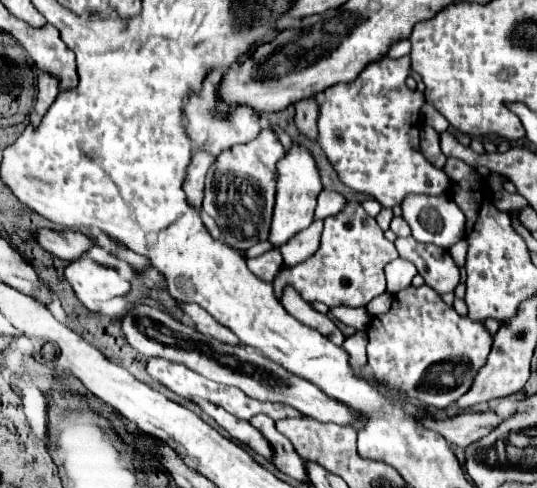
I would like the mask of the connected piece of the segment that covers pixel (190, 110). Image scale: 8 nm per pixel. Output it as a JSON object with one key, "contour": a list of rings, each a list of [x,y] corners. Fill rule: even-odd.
{"contour":[[[202,81],[202,89],[200,91],[192,91],[190,99],[186,103],[186,115],[188,115],[188,125],[186,125],[186,135],[192,139],[192,151],[204,151],[210,155],[218,155],[222,149],[228,149],[230,145],[238,145],[238,143],[246,143],[250,139],[254,139],[260,131],[260,123],[258,117],[254,115],[254,111],[250,107],[226,107],[222,101],[216,99],[216,83],[204,83]],[[212,109],[220,109],[220,111],[230,111],[230,117],[226,121],[216,121],[212,119],[210,111]]]}

